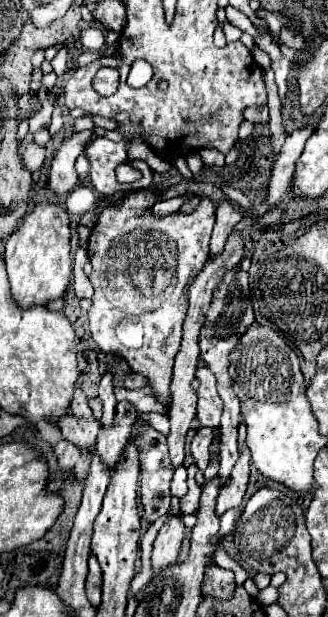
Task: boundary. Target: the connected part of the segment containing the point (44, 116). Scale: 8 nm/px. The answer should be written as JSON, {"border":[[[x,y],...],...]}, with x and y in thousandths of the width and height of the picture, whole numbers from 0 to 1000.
{"border":[[[125,165],[125,180],[113,182],[88,193],[88,211],[107,216],[131,209],[143,201],[155,198],[162,172],[152,165]]]}

